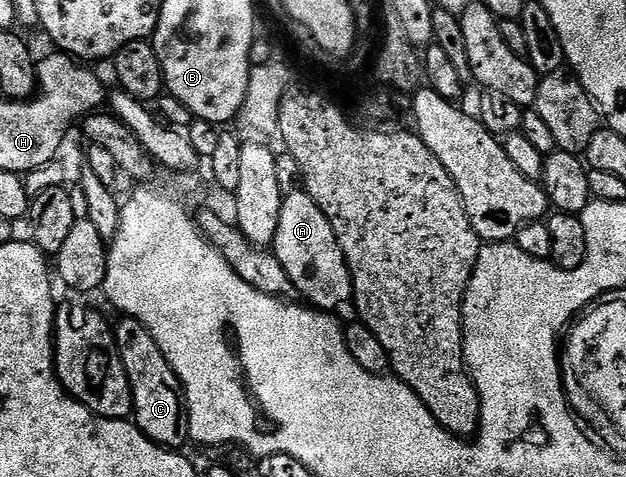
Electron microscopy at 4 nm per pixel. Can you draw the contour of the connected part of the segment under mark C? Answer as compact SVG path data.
M124 318L121 321L120 325L115 325L114 335L122 370L126 370L128 385L132 391L134 423L146 438L150 438L160 447L183 449L183 444L187 445L190 437L188 403L182 382L178 374L174 374L170 362L166 362L166 354L158 350L158 342L154 342L150 330L146 330L142 322L131 318Z

